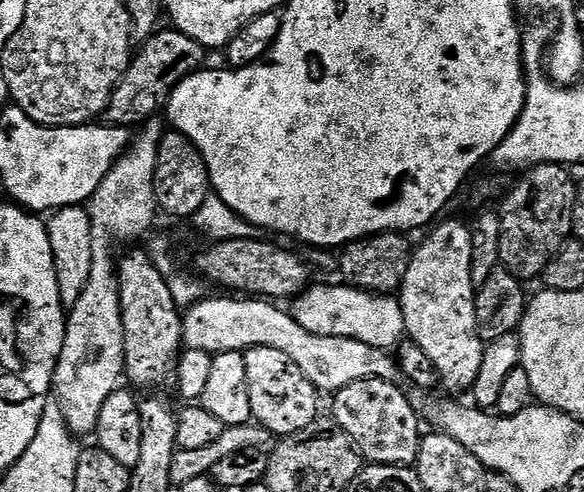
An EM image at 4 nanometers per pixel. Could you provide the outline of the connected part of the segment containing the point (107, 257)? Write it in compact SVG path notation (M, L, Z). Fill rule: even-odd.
M152 118L138 129L139 136L137 132L131 147L111 167L109 174L105 174L101 186L97 186L86 205L93 230L93 267L89 270L89 282L85 282L85 290L81 290L81 298L77 298L74 308L68 313L67 329L53 381L54 399L63 409L65 422L76 436L94 433L101 406L120 385L125 372L124 323L121 322L115 247L126 240L145 235L157 217L155 171L159 143L165 131L165 124L162 123L162 119Z

